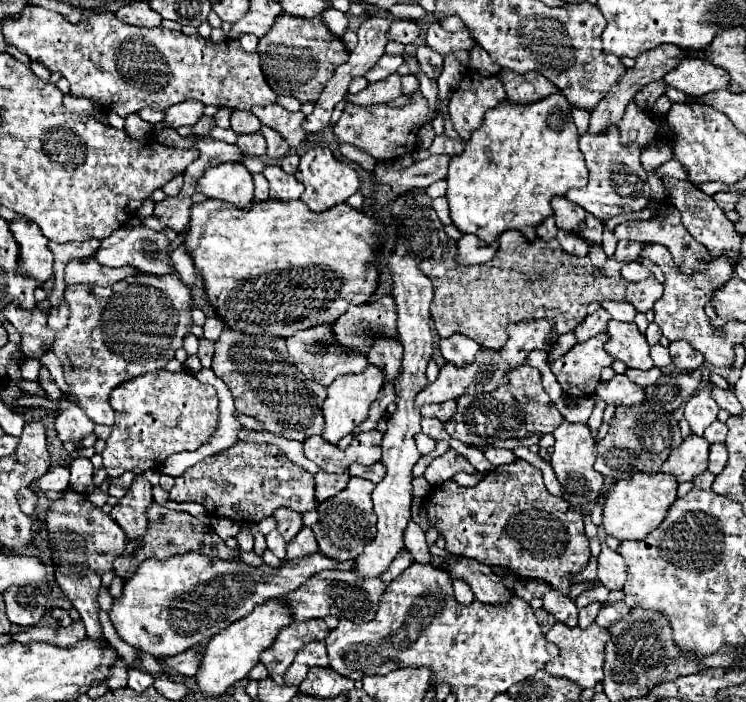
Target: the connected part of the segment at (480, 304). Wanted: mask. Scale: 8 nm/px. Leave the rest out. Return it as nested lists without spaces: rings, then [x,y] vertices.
[[[519,230],[503,232],[497,254],[481,266],[461,266],[453,258],[455,240],[449,240],[447,250],[439,246],[431,260],[421,264],[421,270],[431,278],[435,288],[431,318],[437,334],[447,338],[453,332],[461,332],[497,352],[507,342],[507,324],[545,318],[553,324],[553,336],[561,336],[585,320],[585,314],[579,314],[579,310],[589,302],[627,300],[637,312],[647,312],[663,292],[663,286],[653,276],[641,282],[627,282],[619,274],[619,264],[609,272],[597,270],[587,256],[571,256],[563,252],[555,240],[543,242],[537,238],[529,242]]]

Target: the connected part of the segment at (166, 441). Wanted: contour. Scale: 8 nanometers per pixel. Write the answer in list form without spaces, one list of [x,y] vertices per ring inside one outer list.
[[[161,370],[137,376],[117,386],[109,396],[109,402],[115,410],[115,424],[101,456],[107,474],[113,478],[127,470],[135,474],[155,470],[175,452],[199,450],[211,440],[219,424],[219,400],[215,388],[201,384],[189,372]]]

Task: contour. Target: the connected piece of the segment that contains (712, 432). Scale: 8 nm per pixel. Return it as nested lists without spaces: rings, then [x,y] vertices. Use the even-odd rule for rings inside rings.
[[[713,422],[707,430],[705,430],[705,434],[703,434],[703,438],[709,442],[709,444],[713,444],[713,442],[723,442],[725,440],[725,436],[727,436],[727,426],[723,424],[723,422]]]

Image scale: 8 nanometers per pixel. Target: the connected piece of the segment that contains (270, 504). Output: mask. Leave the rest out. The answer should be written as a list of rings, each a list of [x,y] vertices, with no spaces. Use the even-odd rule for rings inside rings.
[[[237,442],[225,452],[219,452],[215,456],[209,456],[195,466],[187,468],[183,476],[175,478],[175,486],[171,488],[171,500],[175,502],[199,502],[207,508],[213,516],[227,516],[233,520],[251,520],[259,522],[267,516],[273,516],[277,508],[291,508],[299,514],[317,510],[317,498],[315,498],[315,476],[307,472],[305,468],[293,464],[277,446],[273,444],[257,444],[257,442]]]

